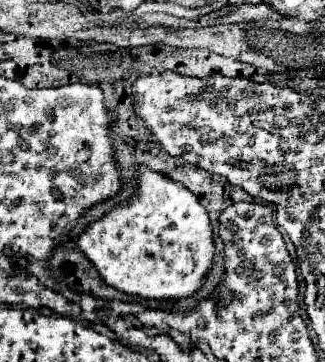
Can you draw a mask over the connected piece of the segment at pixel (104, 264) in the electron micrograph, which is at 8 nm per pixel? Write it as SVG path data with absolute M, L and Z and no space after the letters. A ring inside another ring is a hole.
M139 167L139 189L135 197L129 203L109 211L101 221L93 223L79 237L79 249L89 257L91 263L95 263L107 285L113 285L123 293L143 299L173 301L191 297L203 287L207 273L213 265L215 243L211 219L199 199L181 183L175 183L169 177L151 169Z

